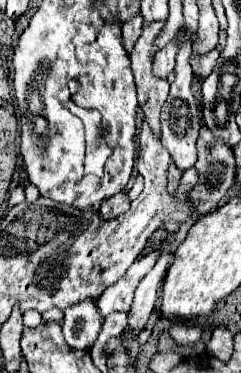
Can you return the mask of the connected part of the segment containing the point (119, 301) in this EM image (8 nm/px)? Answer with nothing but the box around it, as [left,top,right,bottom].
[96,251,158,317]

